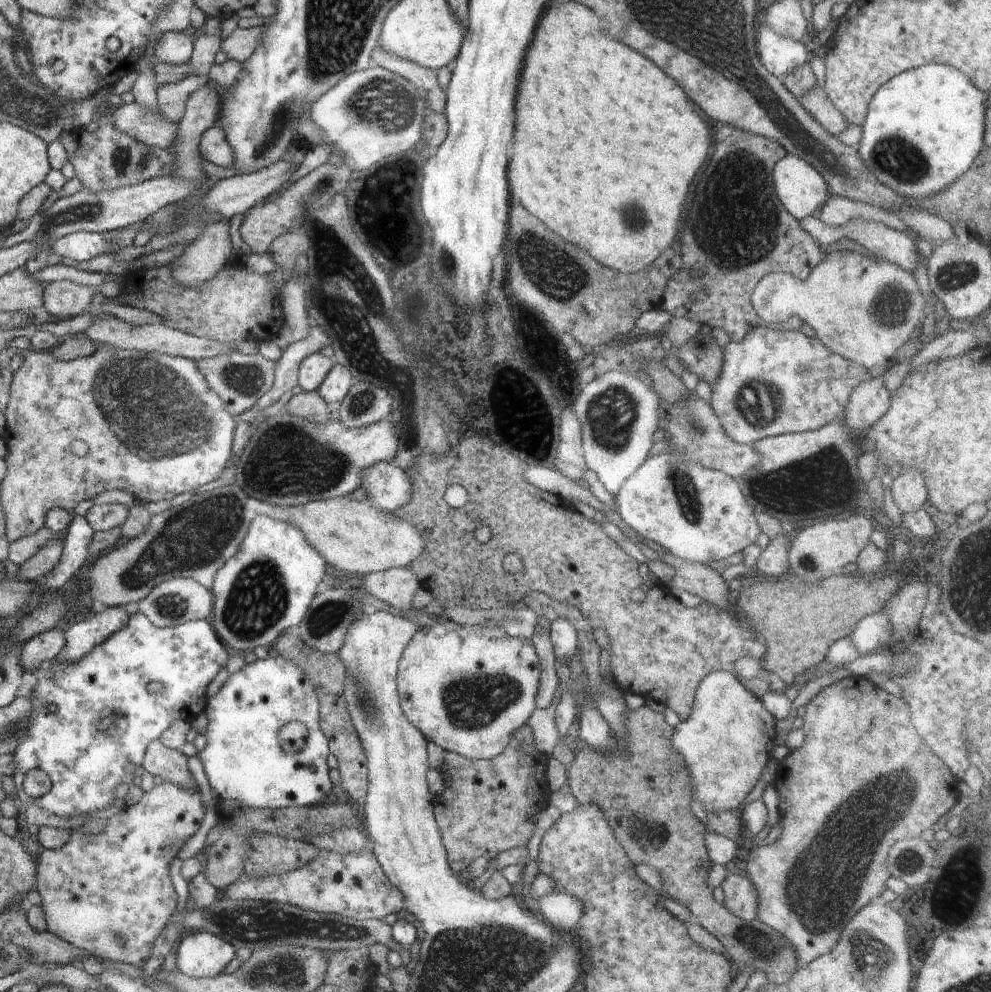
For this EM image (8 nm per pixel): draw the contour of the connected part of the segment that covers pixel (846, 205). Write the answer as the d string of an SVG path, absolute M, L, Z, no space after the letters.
M830 192L824 206L821 207L819 219L824 224L828 224L828 226L842 226L842 224L848 224L848 222L858 217L883 222L886 226L904 231L908 236L912 236L914 242L917 243L919 241L918 235L907 228L894 214L889 214L886 210L882 210L881 207L853 201L849 198L835 195L832 192Z

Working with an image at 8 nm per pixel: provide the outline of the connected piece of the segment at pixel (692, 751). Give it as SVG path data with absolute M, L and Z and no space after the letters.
M720 670L712 671L699 682L690 716L673 727L671 745L687 768L691 780L691 796L695 794L706 811L726 811L742 808L742 802L756 786L762 770L770 760L776 736L776 720L764 708L761 699L744 687L740 679L729 670Z

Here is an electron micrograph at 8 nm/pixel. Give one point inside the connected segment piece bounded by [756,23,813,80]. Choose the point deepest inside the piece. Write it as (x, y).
(780, 56)

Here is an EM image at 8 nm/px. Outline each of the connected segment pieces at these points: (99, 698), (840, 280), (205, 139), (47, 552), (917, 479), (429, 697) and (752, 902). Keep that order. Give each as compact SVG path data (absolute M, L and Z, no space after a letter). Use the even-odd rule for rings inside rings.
M139 611L129 618L127 626L124 627L122 631L112 635L110 639L96 647L94 651L87 654L84 659L81 659L80 663L65 664L58 663L54 660L48 669L38 669L35 673L37 677L36 684L34 684L33 687L26 688L30 690L30 693L35 694L35 702L33 703L35 706L33 721L31 727L27 730L23 742L20 744L20 748L17 748L12 754L16 765L15 773L12 776L16 786L14 798L20 798L27 806L33 803L40 807L44 807L56 814L56 816L60 816L60 818L72 819L76 816L86 816L86 814L94 814L94 812L100 812L100 810L108 808L108 806L116 800L116 786L120 786L120 784L129 785L130 782L132 782L132 778L134 778L134 774L126 774L126 772L124 772L124 764L126 764L126 762L133 762L136 766L140 767L140 760L142 760L142 756L146 756L148 743L150 743L151 740L159 739L164 730L171 725L171 722L174 722L175 720L191 722L200 714L200 712L205 710L208 700L206 687L212 682L214 676L216 676L222 668L226 668L228 658L229 656L226 653L224 646L220 643L220 639L214 632L209 620L198 619L176 625L175 627L162 628L152 624L151 620L148 620L148 617L144 616ZM149 682L161 684L160 690L156 690L156 692L150 694L150 692L148 692ZM49 704L55 706L52 711L47 708ZM102 718L110 718L110 720L112 720L112 724L114 724L114 728L116 728L114 734L106 734L106 732L104 732L103 736L100 736L100 732L99 730L96 730L96 728L98 728L98 720L102 720ZM32 768L40 768L40 770L44 770L44 772L50 776L52 788L48 794L45 793L42 797L33 798L28 796L22 785L24 775L28 770L32 770Z
M847 248L846 251L828 252L823 262L803 281L786 274L770 275L756 283L751 294L751 305L768 326L779 326L791 316L798 316L814 329L816 338L830 351L867 369L880 368L880 372L897 362L898 350L911 340L915 326L923 322L925 304L925 296L910 271L887 258Z
M216 124L212 125L199 140L199 154L204 160L216 166L231 167L233 152L222 131Z
M64 536L54 538L46 544L36 556L19 566L19 573L14 575L15 580L36 581L46 576L57 564L63 551Z
M904 469L892 482L892 496L901 513L918 512L929 500L922 475L916 469Z
M436 620L433 625L420 627L402 651L400 660L398 661L396 682L400 706L404 716L417 729L420 729L420 732L422 732L428 742L434 742L434 744L437 744L446 752L456 753L467 759L493 759L508 746L511 735L525 724L532 711L537 708L536 693L540 684L540 671L538 655L530 639L508 636L506 631L498 627L463 625L454 621L446 621L444 624L444 622Z
M728 873L721 884L724 890L724 903L727 911L742 920L756 919L757 892L748 877Z

